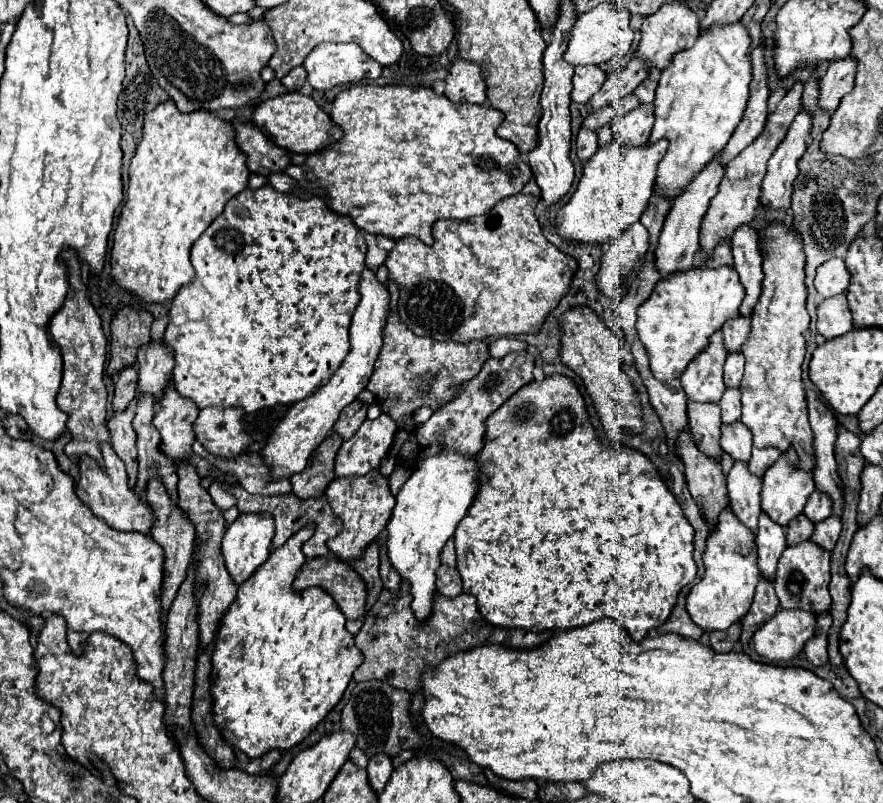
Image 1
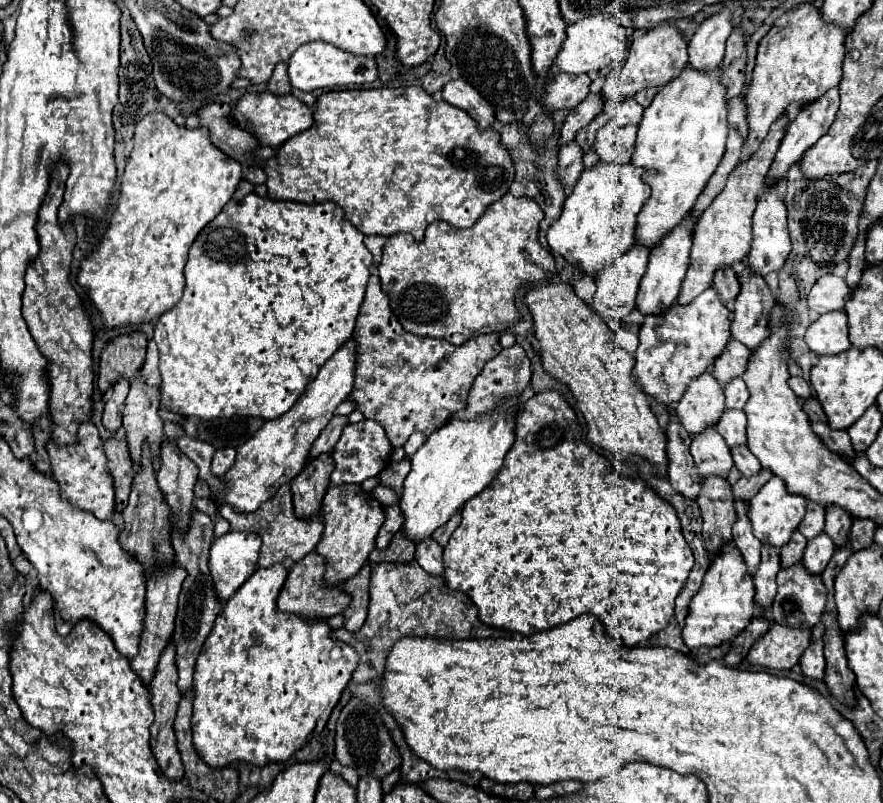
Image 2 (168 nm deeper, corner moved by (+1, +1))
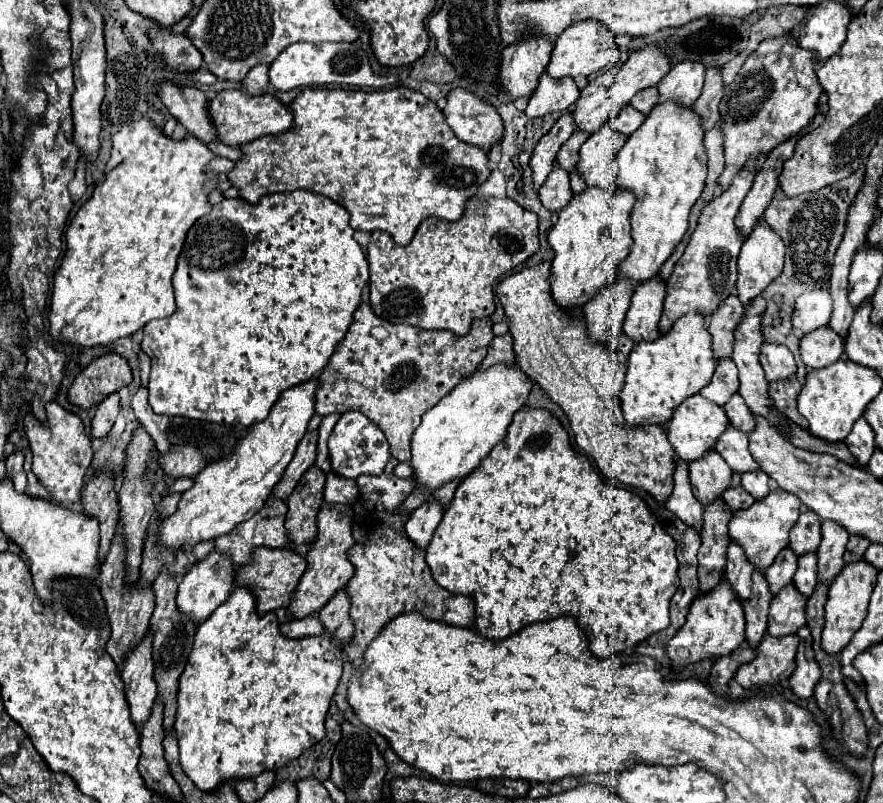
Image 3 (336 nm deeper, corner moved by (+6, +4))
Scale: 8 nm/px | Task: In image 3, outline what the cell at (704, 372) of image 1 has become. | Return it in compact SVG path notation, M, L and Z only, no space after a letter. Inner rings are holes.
M696 394L696 396L690 396L688 400L684 400L684 404L680 404L680 408L676 408L676 412L672 414L672 420L668 422L668 440L682 460L692 462L692 460L702 458L704 452L708 452L710 448L714 448L714 444L716 444L718 436L724 432L726 424L728 424L728 418L726 418L722 406Z

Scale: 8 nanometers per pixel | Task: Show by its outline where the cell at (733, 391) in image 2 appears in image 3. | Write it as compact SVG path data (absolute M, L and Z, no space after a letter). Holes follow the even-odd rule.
M734 392L730 396L730 400L724 404L724 412L736 428L744 432L750 432L754 428L754 416L752 412L748 412L748 406L744 404L744 400L740 400L740 392Z

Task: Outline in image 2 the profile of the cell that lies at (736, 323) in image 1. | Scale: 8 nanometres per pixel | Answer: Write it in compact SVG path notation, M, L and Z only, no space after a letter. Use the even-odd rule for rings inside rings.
M729 341L723 355L717 359L717 363L713 363L713 377L719 381L719 385L727 385L733 377L741 377L747 369L747 359L751 355L745 353L745 347L741 347L741 343L737 341Z

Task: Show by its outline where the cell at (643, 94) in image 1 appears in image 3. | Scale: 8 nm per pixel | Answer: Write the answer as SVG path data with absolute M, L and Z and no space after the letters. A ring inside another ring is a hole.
M644 88L644 92L638 92L634 98L632 98L632 106L636 108L636 110L640 110L642 114L648 114L654 106L656 106L656 102L658 102L658 88Z

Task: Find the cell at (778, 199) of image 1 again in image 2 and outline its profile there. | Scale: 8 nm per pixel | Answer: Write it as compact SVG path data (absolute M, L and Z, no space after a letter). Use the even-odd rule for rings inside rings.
M771 187L771 189L765 189L757 201L757 211L753 215L753 245L747 255L747 265L753 271L753 275L765 277L773 271L779 271L783 263L787 261L789 253L791 253L791 241L789 241L789 231L787 231L785 203L777 197L775 187Z

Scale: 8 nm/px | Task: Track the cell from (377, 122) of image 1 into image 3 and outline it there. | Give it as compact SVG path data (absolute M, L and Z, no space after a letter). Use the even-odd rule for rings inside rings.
M398 86L374 92L306 88L290 108L294 112L292 128L242 146L242 160L238 160L236 168L228 174L232 186L238 186L240 196L252 204L264 194L274 192L294 192L300 188L318 192L350 212L350 226L354 230L386 230L396 244L406 246L418 224L428 216L446 218L450 222L458 220L464 214L464 202L468 202L490 176L488 152L458 140L444 112L422 92L412 88Z

